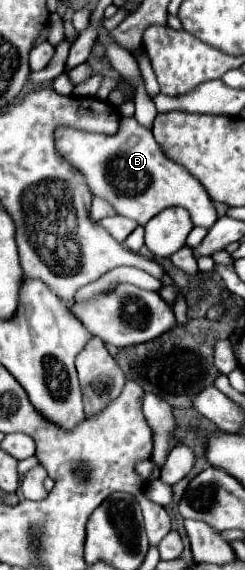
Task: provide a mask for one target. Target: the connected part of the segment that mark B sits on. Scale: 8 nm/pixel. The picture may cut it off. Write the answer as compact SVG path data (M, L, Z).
M121 117L119 131L115 135L83 133L71 127L59 127L55 131L55 145L59 155L79 169L95 197L107 199L119 215L145 225L155 213L165 207L185 207L195 227L211 229L219 219L209 193L203 185L187 173L187 169L169 161L161 147L155 143L153 133L137 123L135 117Z

